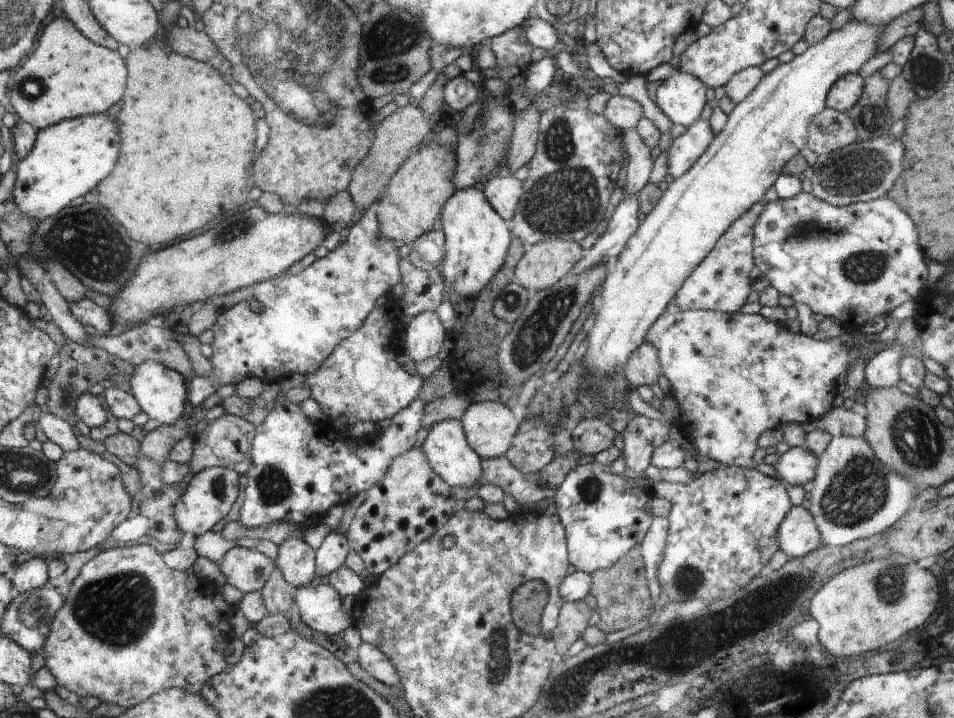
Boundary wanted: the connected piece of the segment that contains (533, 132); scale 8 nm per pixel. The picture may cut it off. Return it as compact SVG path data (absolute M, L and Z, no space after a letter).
M530 102L514 124L514 136L508 152L508 168L512 174L528 164L535 153L541 112Z

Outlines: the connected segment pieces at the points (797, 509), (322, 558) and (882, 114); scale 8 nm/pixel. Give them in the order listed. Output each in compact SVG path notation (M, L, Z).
M796 505L780 523L777 539L780 550L790 557L803 557L820 546L821 534L815 520L804 506Z
M329 533L315 551L315 574L321 577L332 574L338 567L345 564L350 551L345 534Z
M881 71L866 78L863 96L846 112L858 128L858 138L868 140L886 136L892 124L891 110L886 110L888 84Z

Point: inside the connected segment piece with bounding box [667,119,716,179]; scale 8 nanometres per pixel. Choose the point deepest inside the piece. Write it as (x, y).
(685, 150)

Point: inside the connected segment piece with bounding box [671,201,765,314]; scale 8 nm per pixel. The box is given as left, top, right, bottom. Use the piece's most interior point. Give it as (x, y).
(720, 283)

